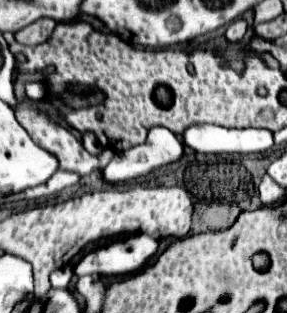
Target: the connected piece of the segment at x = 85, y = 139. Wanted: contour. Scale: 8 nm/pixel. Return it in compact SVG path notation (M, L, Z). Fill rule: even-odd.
M84 131L82 133L82 145L88 153L94 153L94 155L100 155L102 147L98 147L98 141L96 141L96 135L90 133L90 131Z

